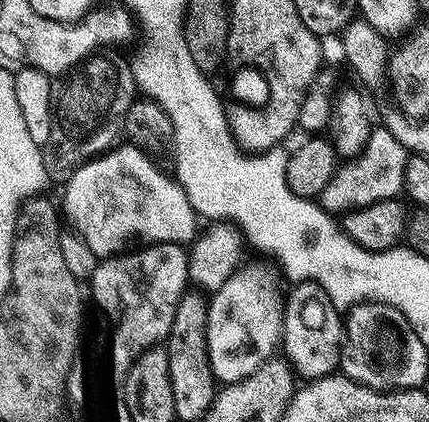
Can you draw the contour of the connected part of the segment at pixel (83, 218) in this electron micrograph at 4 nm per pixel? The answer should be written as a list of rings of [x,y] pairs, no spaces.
[[[122,143],[87,161],[70,176],[69,181],[65,182],[66,194],[62,197],[62,205],[60,201],[65,224],[71,225],[69,228],[99,259],[117,257],[119,253],[127,252],[135,243],[146,245],[163,245],[169,241],[190,243],[199,232],[200,218],[195,213],[192,203],[188,203],[188,195],[184,195],[181,185],[169,172],[161,173],[153,164],[157,165],[141,149],[129,143]]]

